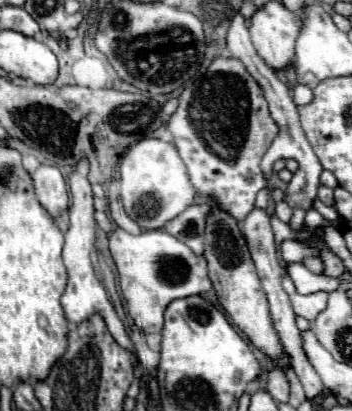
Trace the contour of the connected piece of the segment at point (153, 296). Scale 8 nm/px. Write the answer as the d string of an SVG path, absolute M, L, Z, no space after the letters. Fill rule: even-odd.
M115 229L109 237L109 251L119 271L119 287L127 311L145 333L159 333L163 329L163 313L173 299L201 295L211 289L205 257L195 255L185 243L163 231L131 235L123 229Z

